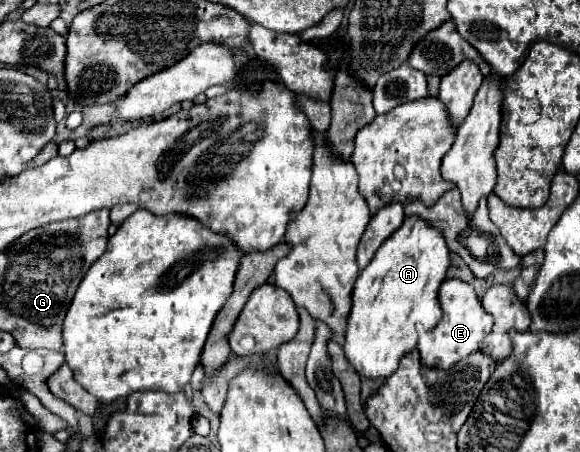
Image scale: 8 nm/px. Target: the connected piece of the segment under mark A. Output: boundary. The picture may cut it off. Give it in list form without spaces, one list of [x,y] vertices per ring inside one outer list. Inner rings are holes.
[[[414,216],[406,218],[402,228],[398,228],[398,232],[394,232],[378,248],[374,260],[368,264],[368,268],[360,272],[354,284],[352,310],[348,314],[346,334],[342,344],[348,362],[354,366],[354,370],[360,376],[378,378],[378,380],[392,376],[400,360],[416,348],[420,334],[432,330],[438,324],[442,316],[442,310],[438,308],[438,288],[446,276],[448,266],[450,266],[450,250],[444,242],[444,236],[436,228],[430,228],[424,220],[418,220]]]

